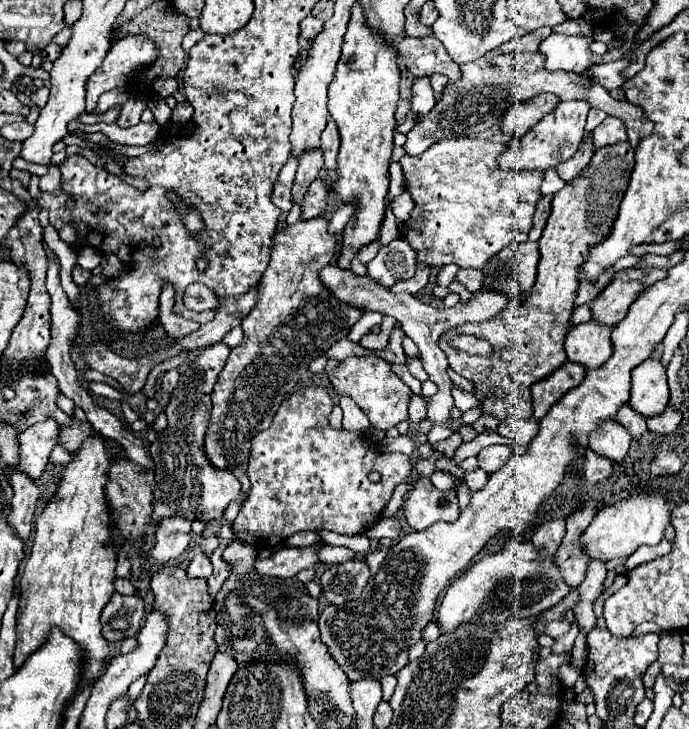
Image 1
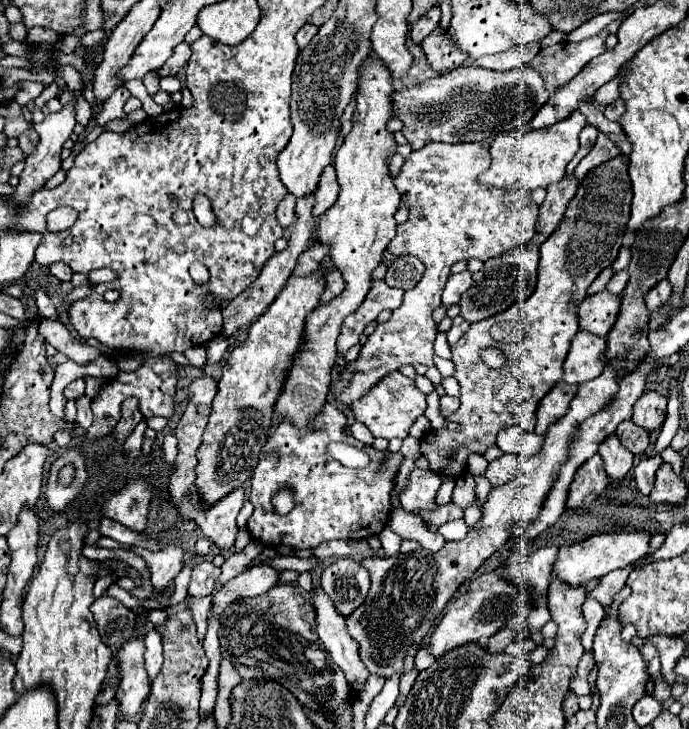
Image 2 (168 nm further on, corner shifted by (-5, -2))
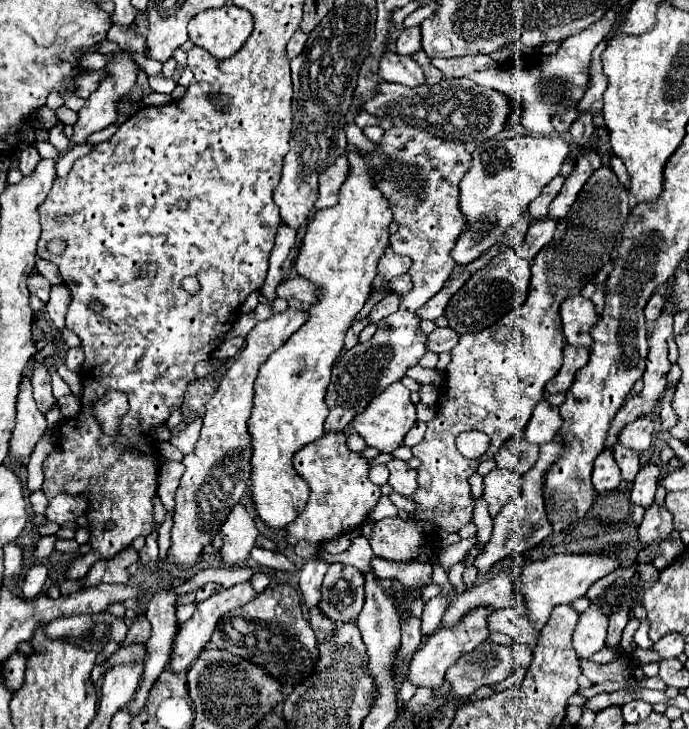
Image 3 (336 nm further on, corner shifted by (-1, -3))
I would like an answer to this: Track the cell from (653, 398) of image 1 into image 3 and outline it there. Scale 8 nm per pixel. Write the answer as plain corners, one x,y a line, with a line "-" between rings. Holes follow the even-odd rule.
640,417
620,431
618,443
640,453
652,445
652,429
652,421
648,417

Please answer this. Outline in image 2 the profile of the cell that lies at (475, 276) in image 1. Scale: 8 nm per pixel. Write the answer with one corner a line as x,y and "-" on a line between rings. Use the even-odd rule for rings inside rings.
468,270
456,274
456,276
450,276
448,282
446,282
446,288
442,292
442,304
444,306
452,306
454,302
460,300
460,296
472,286
472,274

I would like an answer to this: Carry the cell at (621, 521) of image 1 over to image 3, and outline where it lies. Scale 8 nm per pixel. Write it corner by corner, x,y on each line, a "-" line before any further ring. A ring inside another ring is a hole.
554,555
544,561
530,563
516,573
516,597
526,609
526,619
534,623
534,629
542,629
556,605
570,605
602,577
618,567
618,559
610,555

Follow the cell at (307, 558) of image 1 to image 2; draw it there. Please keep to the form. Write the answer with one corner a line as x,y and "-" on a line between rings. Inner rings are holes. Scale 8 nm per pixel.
260,564
260,566
252,566
252,568
244,570
242,574
232,578
230,582
226,582
222,586
222,590
214,596
214,600
212,600
214,614
222,616
224,608
234,600
268,592
272,586
278,584
278,576
280,576
280,570
274,566
268,566
268,564

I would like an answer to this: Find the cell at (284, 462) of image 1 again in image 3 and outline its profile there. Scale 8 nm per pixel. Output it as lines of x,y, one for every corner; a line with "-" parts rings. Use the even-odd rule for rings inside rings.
324,435
316,443
300,449
294,455
294,467
302,479
310,485
312,493
304,511
286,527
290,545
306,539
310,543
326,543
344,535
346,531
362,525
380,499
380,487
368,479
370,463
358,453
352,453
346,443
346,435

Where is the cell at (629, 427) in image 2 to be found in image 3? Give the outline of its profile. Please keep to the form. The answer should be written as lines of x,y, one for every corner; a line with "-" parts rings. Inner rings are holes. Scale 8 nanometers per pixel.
616,443
616,447
612,449
612,457
616,461
616,465
620,467
622,473
622,481
632,483
640,471
640,461
638,461
638,453
636,451
628,451
626,447
620,447
620,443

